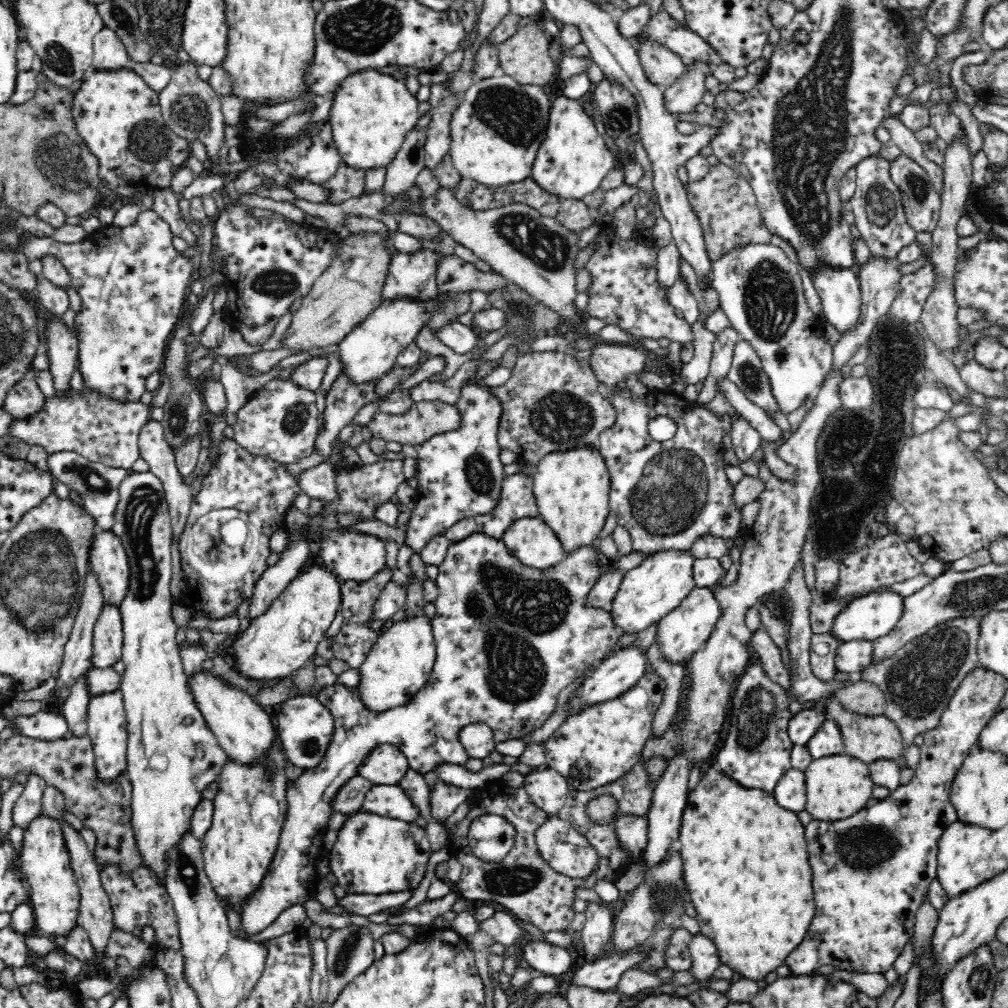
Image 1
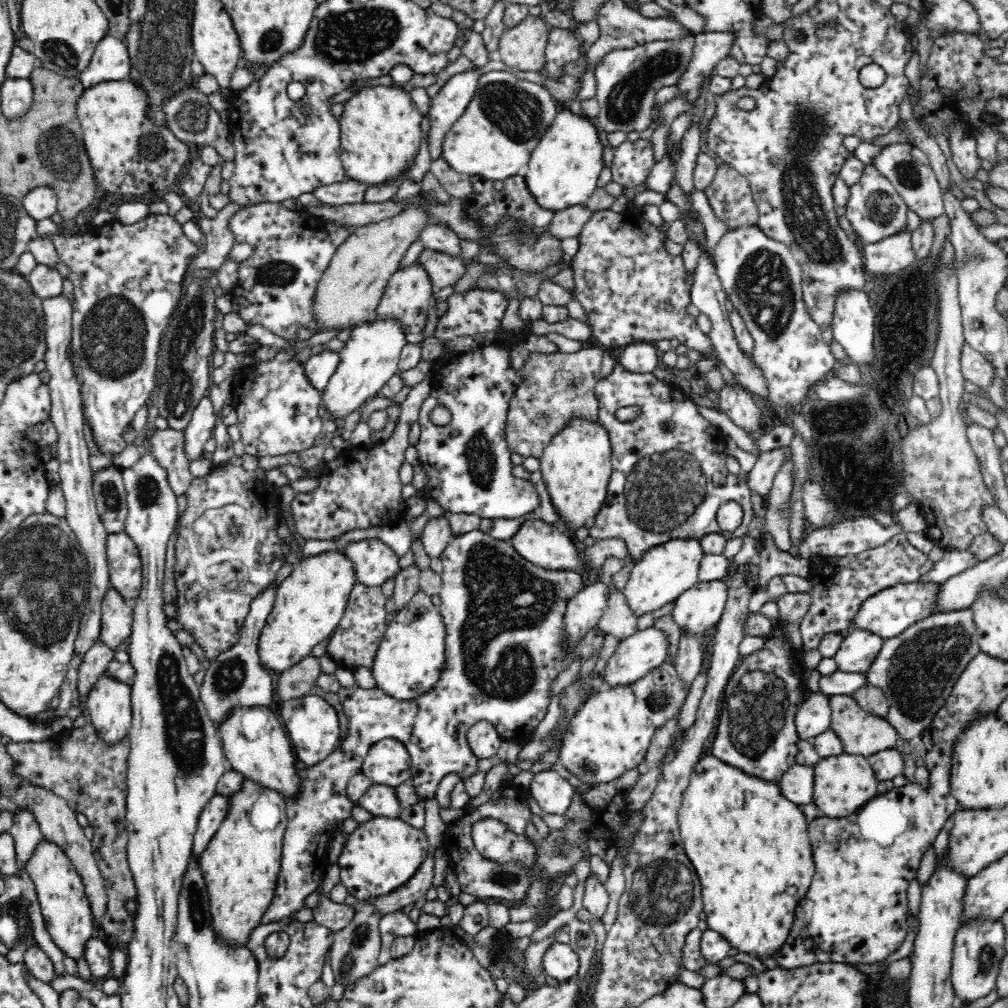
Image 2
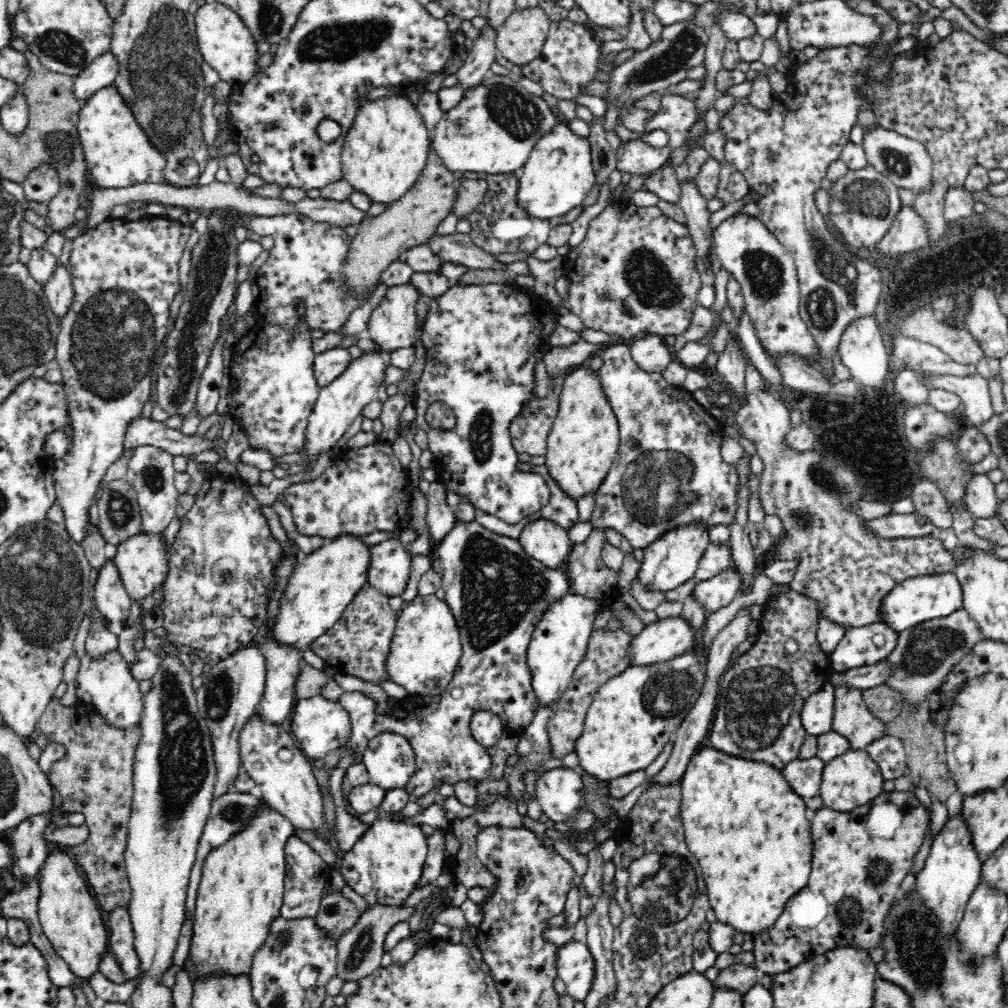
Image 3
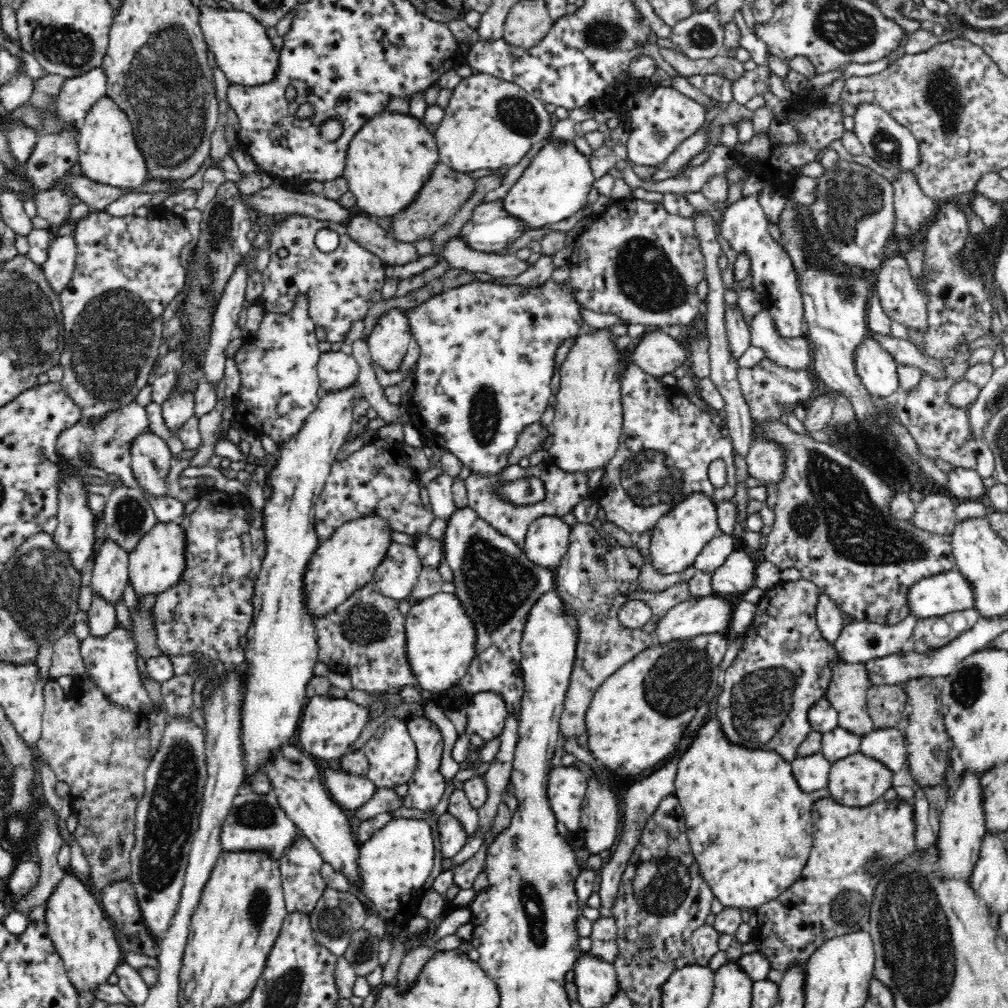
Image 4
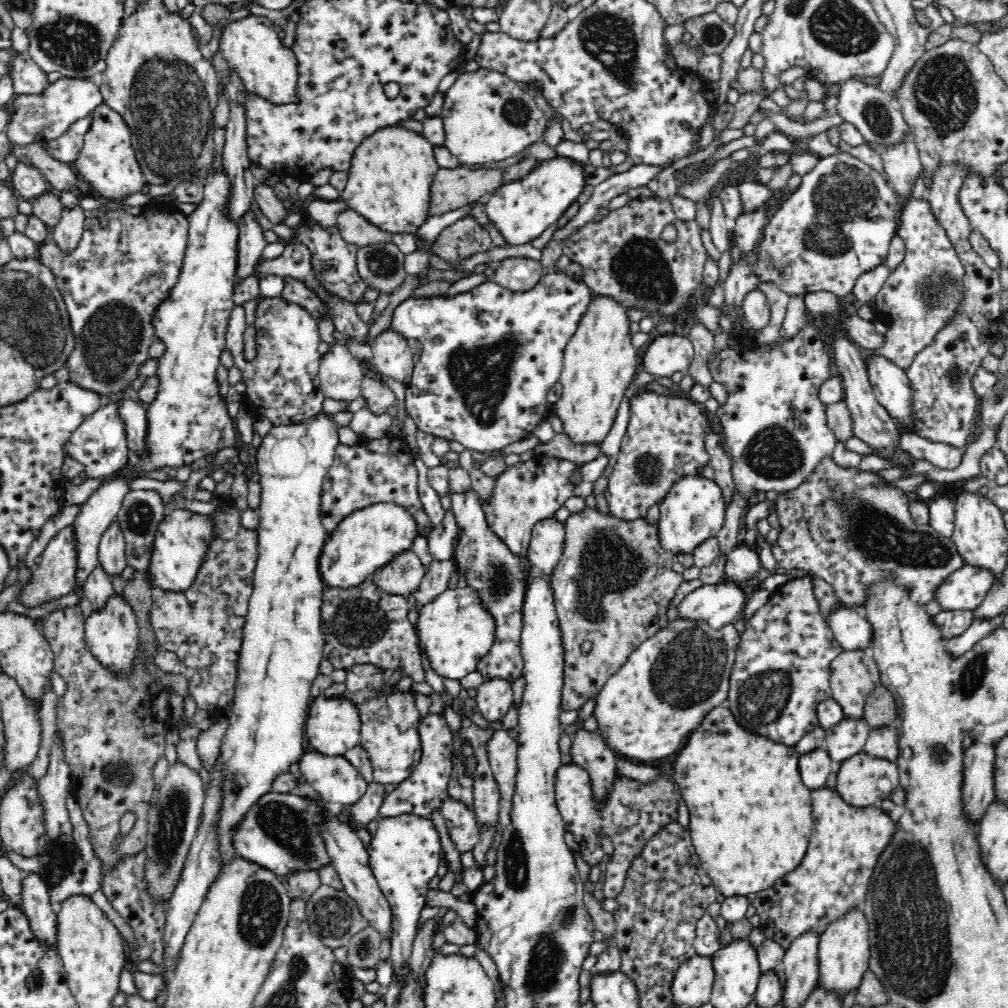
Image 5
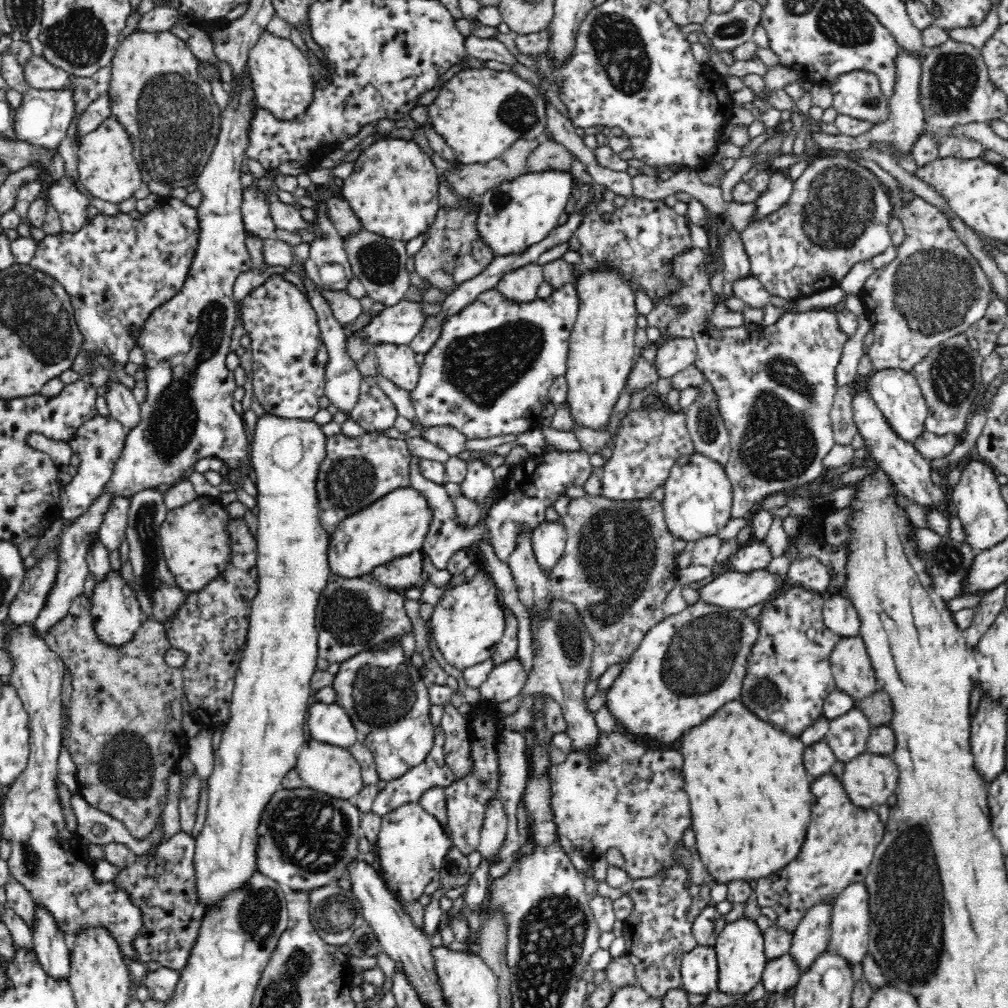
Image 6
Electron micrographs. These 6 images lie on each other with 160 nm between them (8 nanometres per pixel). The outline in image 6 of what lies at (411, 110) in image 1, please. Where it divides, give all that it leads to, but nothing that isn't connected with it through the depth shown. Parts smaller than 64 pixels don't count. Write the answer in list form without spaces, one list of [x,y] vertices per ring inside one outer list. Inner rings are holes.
[[[382,137],[363,149],[354,172],[343,180],[341,194],[350,203],[362,228],[390,240],[410,242],[434,224],[438,202],[438,169],[414,140]]]

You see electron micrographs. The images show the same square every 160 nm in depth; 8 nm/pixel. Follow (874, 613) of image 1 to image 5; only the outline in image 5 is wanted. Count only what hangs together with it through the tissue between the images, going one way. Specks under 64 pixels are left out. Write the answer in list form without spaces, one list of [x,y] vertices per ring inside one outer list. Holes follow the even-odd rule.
[[[965,563],[960,570],[948,576],[946,582],[938,588],[934,600],[939,602],[942,610],[973,611],[995,580],[996,573],[992,569]]]

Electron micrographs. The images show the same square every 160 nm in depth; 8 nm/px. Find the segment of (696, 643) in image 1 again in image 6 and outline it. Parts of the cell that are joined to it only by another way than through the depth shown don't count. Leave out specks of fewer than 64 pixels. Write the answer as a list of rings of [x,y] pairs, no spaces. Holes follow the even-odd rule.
[[[764,540],[744,542],[730,559],[730,569],[738,572],[750,572],[765,569],[772,562],[772,550]]]

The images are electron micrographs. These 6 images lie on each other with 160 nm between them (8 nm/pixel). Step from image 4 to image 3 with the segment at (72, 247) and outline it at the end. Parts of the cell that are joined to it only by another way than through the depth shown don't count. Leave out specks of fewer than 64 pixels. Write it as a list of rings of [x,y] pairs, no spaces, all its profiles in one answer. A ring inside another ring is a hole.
[[[56,261],[56,268],[43,285],[43,290],[52,311],[62,320],[75,296],[71,269],[64,262]]]

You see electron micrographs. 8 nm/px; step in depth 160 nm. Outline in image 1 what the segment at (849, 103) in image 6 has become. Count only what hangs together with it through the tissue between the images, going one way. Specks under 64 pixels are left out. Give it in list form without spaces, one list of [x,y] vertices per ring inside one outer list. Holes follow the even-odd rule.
[[[902,153],[889,162],[893,183],[903,197],[908,223],[915,231],[931,233],[937,225],[941,210],[941,194],[934,188],[926,169]]]

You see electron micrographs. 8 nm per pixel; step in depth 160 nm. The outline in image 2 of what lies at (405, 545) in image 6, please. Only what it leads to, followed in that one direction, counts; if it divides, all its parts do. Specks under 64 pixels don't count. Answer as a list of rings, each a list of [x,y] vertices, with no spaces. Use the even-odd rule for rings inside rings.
[[[326,550],[315,556],[305,557],[293,565],[292,573],[276,588],[275,602],[266,626],[260,634],[260,657],[262,663],[277,676],[289,666],[300,662],[312,653],[312,648],[330,636],[346,612],[352,588],[358,583],[354,561],[344,552]]]

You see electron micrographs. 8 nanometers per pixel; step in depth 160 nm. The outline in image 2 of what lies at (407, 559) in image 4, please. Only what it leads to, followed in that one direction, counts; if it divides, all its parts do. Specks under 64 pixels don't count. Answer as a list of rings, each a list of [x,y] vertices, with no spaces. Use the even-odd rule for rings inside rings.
[[[379,539],[354,542],[344,553],[354,561],[358,582],[369,587],[381,587],[401,572],[398,554]]]

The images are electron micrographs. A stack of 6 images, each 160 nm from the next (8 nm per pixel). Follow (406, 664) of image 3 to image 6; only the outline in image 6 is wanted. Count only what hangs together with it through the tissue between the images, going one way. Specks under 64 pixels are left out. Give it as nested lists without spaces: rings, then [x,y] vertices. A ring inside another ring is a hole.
[[[482,564],[470,582],[443,592],[432,612],[432,632],[443,658],[463,671],[492,657],[506,628],[506,611],[494,579]]]

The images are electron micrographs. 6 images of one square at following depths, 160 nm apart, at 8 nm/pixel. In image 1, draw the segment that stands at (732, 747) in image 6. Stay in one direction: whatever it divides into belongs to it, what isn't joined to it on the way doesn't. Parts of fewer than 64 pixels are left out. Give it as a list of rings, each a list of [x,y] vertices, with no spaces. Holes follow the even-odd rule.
[[[710,766],[704,774],[700,777],[700,782],[688,792],[688,801],[684,814],[682,814],[682,821],[680,825],[678,841],[682,846],[679,849],[682,857],[683,870],[686,880],[686,888],[688,888],[689,895],[692,896],[693,906],[696,910],[696,920],[699,924],[700,932],[708,936],[718,945],[718,953],[720,953],[720,962],[732,968],[737,977],[746,977],[757,981],[762,981],[769,972],[776,970],[776,968],[785,962],[785,958],[793,948],[803,939],[807,931],[809,922],[813,917],[813,874],[809,863],[809,854],[807,847],[807,840],[805,839],[805,827],[802,822],[798,820],[796,813],[788,811],[783,808],[773,793],[764,791],[760,788],[748,788],[741,786],[735,778],[730,777],[724,773],[722,769],[717,766]]]

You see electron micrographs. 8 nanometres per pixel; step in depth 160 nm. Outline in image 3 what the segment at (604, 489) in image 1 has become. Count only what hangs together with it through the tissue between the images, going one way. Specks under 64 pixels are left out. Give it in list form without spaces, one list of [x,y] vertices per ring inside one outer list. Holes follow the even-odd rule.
[[[575,365],[567,372],[567,375],[561,380],[561,392],[558,402],[558,412],[554,419],[550,434],[547,436],[547,452],[545,454],[545,464],[550,475],[558,481],[560,487],[572,495],[574,499],[579,500],[586,494],[594,494],[598,485],[608,474],[616,455],[618,454],[620,444],[620,433],[618,417],[614,413],[611,404],[611,398],[608,397],[605,388],[600,381],[600,370],[586,367],[586,365]]]

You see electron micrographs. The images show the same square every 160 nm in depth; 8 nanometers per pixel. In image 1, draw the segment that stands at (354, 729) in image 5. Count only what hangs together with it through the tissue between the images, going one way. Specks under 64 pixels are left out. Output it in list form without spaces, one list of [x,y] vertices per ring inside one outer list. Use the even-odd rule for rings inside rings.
[[[297,695],[283,702],[282,710],[277,712],[277,722],[281,747],[292,765],[306,770],[320,764],[335,736],[336,723],[330,709],[318,697]]]

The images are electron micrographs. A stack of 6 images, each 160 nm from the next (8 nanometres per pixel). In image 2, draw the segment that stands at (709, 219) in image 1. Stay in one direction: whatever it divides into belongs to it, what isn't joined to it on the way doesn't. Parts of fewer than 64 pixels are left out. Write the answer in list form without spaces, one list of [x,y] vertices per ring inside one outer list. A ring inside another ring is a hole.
[[[729,164],[718,166],[714,182],[704,193],[714,214],[726,228],[757,222],[757,208],[749,182]]]

